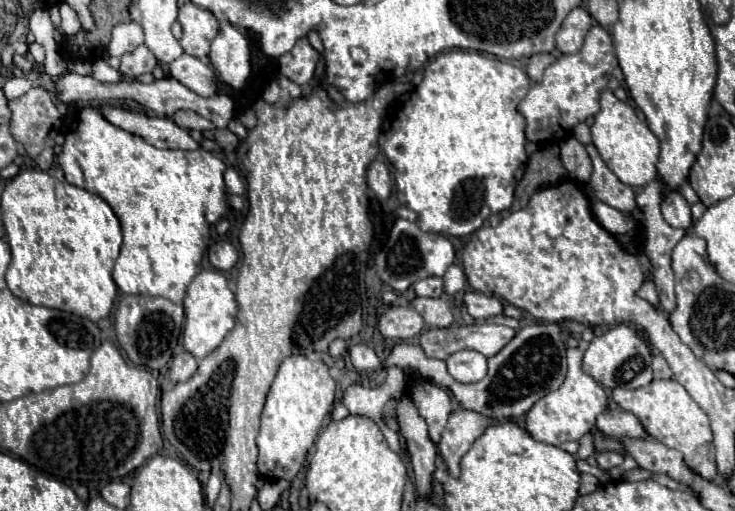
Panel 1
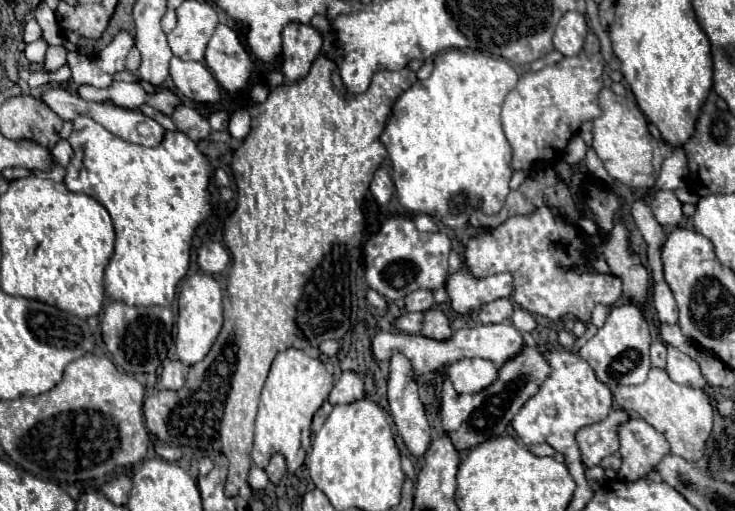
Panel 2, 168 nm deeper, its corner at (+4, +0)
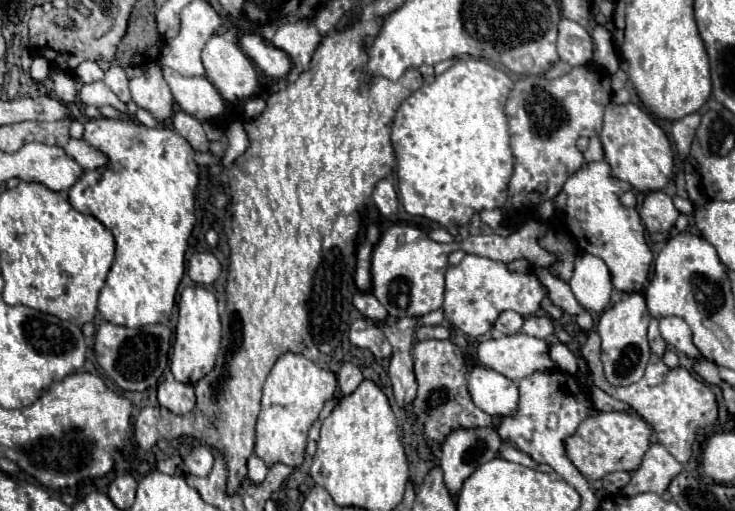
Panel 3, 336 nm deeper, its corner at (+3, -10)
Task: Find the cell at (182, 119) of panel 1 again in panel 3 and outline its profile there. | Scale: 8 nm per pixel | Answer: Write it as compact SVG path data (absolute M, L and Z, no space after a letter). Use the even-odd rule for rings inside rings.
M178 111L174 117L174 131L184 137L194 151L208 151L208 139L206 139L206 133L200 125L200 121L192 119L192 115L184 113L184 111Z

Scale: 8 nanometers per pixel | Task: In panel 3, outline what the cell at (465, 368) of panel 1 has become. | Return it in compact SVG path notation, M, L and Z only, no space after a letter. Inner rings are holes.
M474 367L468 375L468 389L472 401L496 419L518 413L518 385L494 369Z

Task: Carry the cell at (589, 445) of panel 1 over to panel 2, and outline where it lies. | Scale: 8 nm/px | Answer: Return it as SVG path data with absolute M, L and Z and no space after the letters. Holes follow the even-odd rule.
M627 419L617 427L617 433L621 445L619 453L623 457L619 479L623 481L641 479L669 453L667 439L643 419Z

